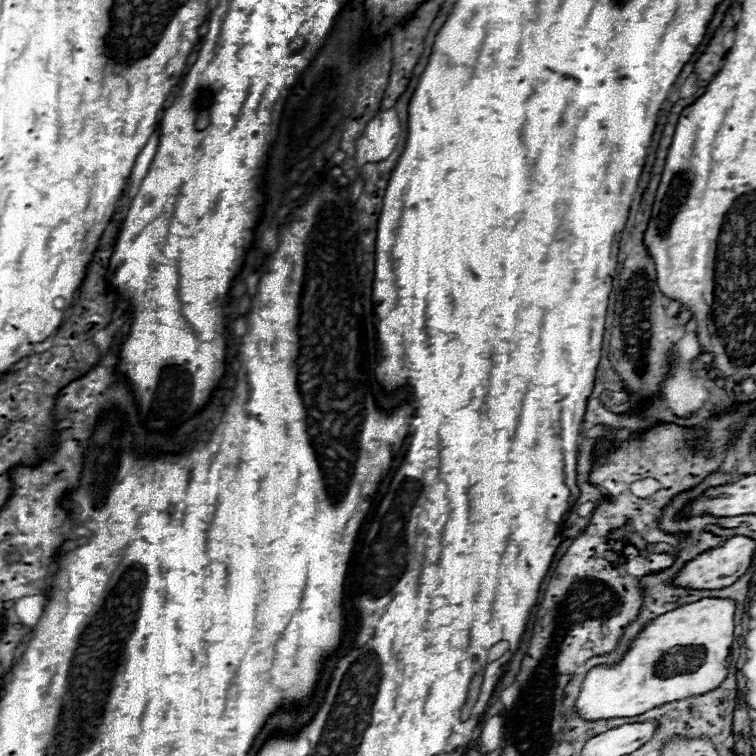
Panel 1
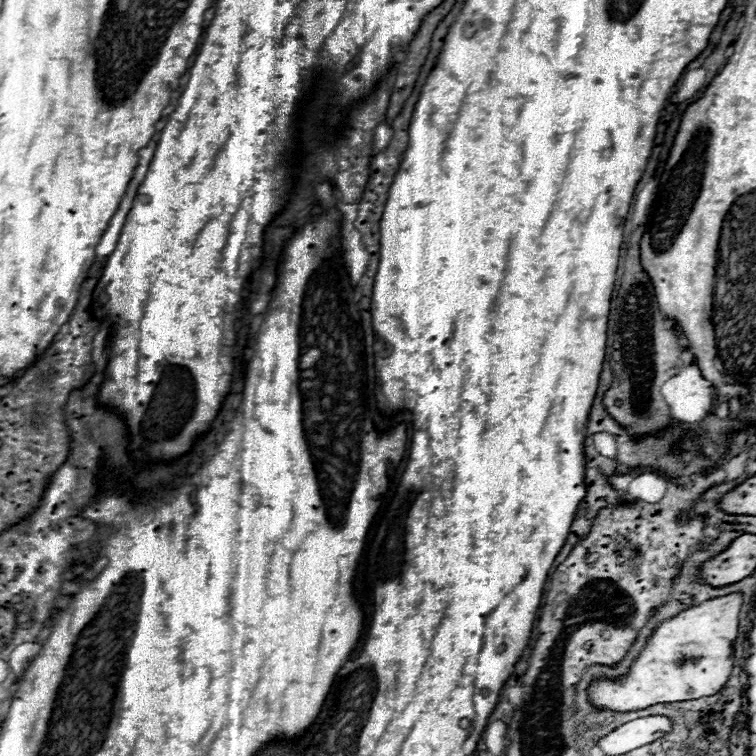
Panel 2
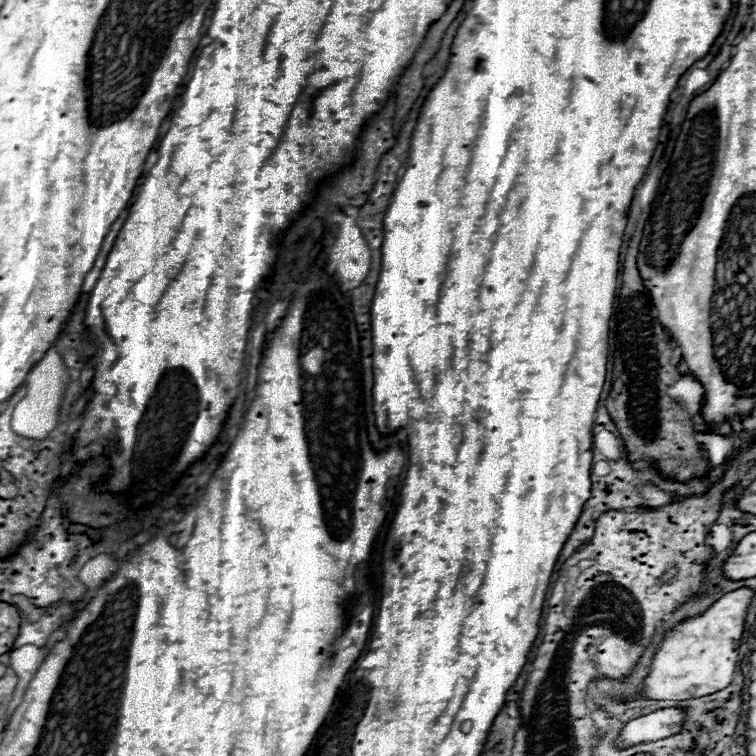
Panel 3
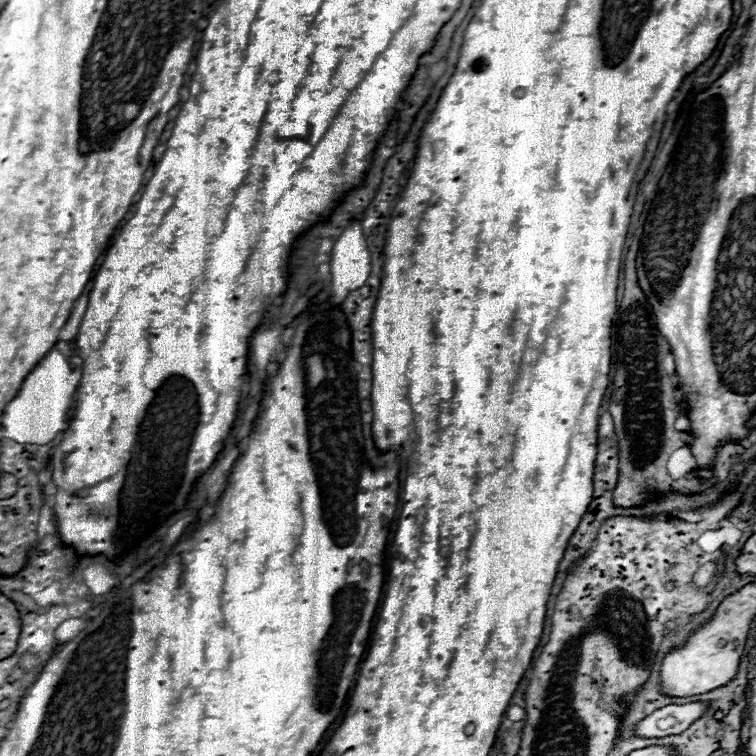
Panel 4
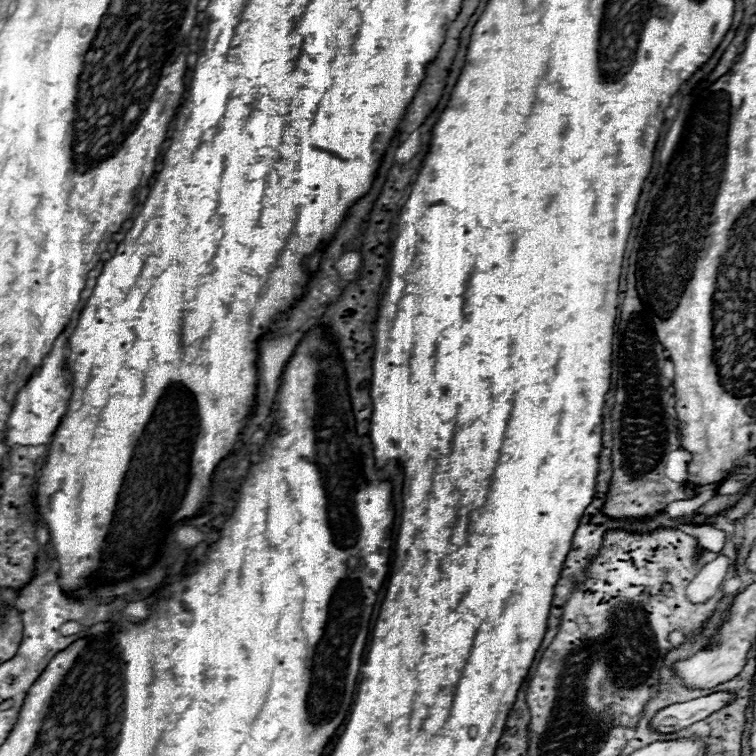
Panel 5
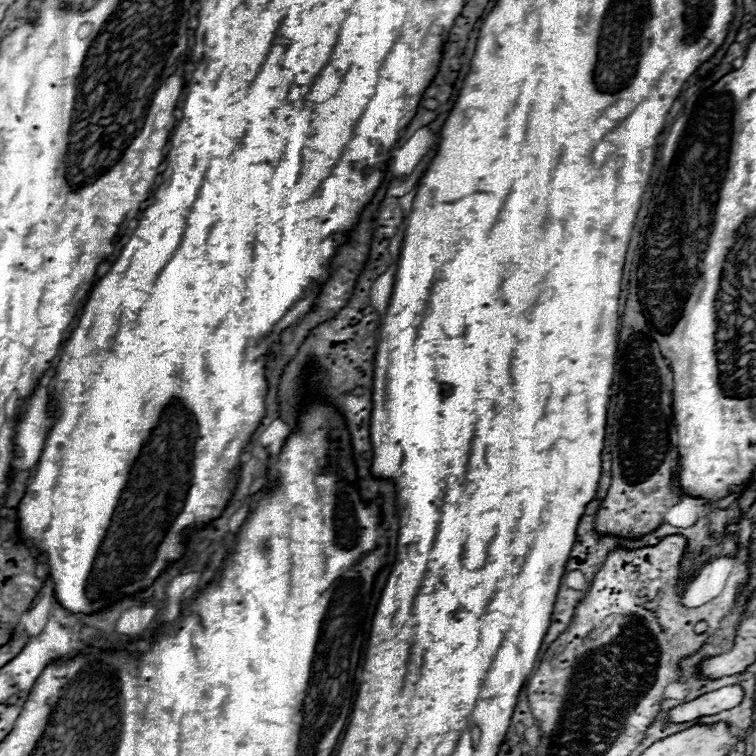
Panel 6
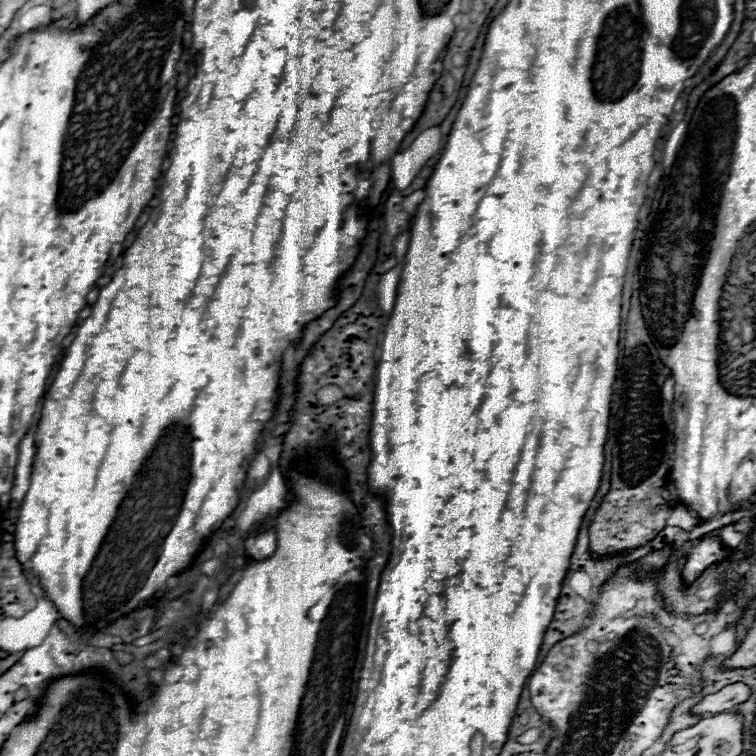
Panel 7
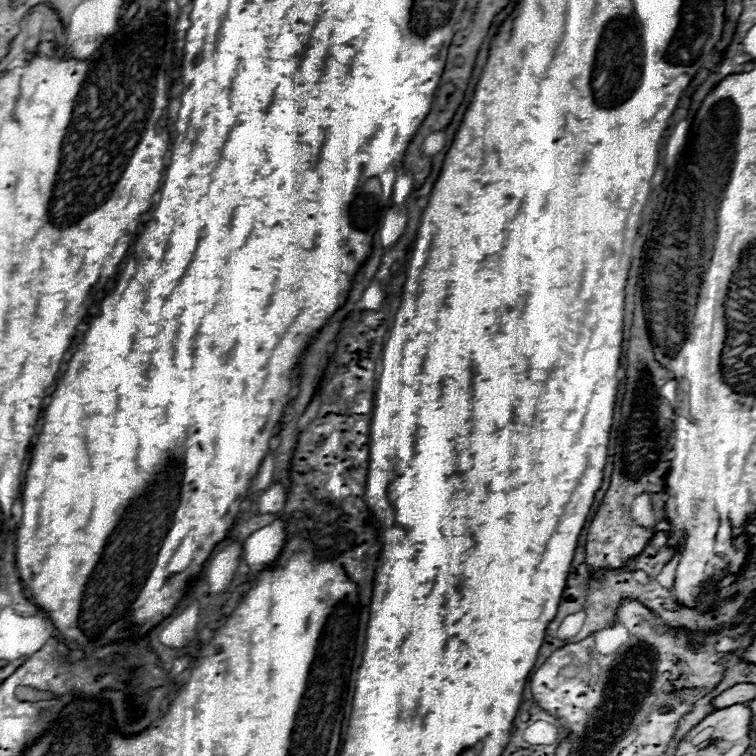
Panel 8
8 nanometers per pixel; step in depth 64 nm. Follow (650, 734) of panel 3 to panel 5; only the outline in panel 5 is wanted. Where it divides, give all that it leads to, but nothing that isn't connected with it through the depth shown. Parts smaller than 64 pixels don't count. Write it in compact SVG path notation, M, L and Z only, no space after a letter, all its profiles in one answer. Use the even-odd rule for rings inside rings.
M714 692L710 696L702 696L702 698L696 698L690 702L672 704L654 716L652 726L660 732L682 730L682 728L694 724L696 720L702 720L704 716L710 716L712 712L718 712L720 708L728 706L734 698L736 696L732 692Z

